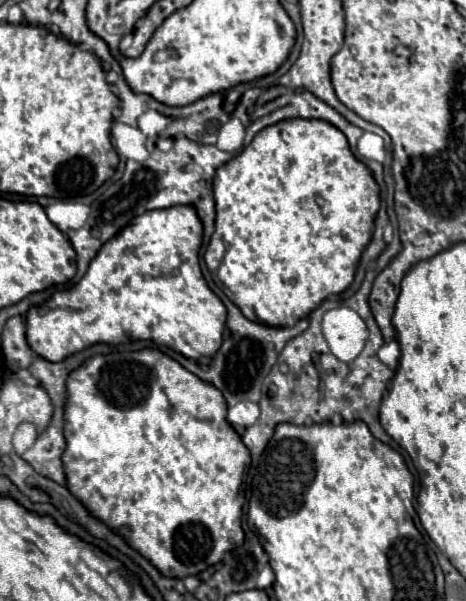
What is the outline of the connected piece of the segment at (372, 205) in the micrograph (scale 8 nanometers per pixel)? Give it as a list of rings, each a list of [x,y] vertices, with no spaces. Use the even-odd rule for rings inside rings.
[[[289,118],[289,120],[281,120],[257,132],[257,136],[253,138],[249,146],[245,146],[233,160],[219,166],[215,180],[213,180],[213,196],[215,196],[215,206],[217,206],[217,220],[215,220],[215,234],[211,236],[211,242],[205,252],[205,264],[211,272],[211,278],[227,294],[227,298],[239,306],[239,310],[247,318],[251,318],[253,322],[269,324],[269,326],[297,324],[301,318],[309,316],[309,312],[315,310],[327,296],[341,294],[353,282],[357,260],[361,258],[361,252],[371,240],[373,222],[379,210],[379,186],[371,170],[353,156],[349,142],[339,128],[335,128],[333,124],[325,120],[313,120],[313,118],[311,120],[309,118]]]

